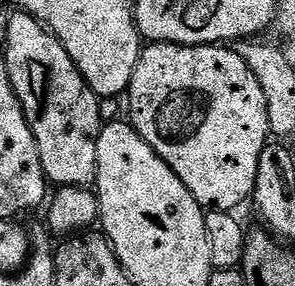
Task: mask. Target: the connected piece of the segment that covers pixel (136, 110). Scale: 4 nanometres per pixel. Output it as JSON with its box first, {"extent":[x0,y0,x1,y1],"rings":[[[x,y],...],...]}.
{"extent":[128,43,272,211],"rings":[[[150,43],[143,48],[142,58],[138,60],[138,66],[132,75],[132,83],[128,90],[128,98],[130,97],[130,117],[128,116],[128,121],[129,124],[133,125],[136,132],[154,148],[156,155],[160,155],[160,159],[164,159],[164,163],[168,163],[168,167],[172,167],[172,171],[180,179],[180,183],[184,183],[184,187],[188,187],[188,191],[195,197],[203,210],[224,209],[234,211],[237,210],[237,205],[242,205],[245,201],[247,204],[251,200],[254,185],[258,181],[260,155],[272,137],[268,103],[265,101],[262,85],[263,83],[256,79],[256,75],[249,69],[248,64],[244,63],[244,59],[240,59],[239,55],[234,53],[233,48],[223,47],[222,45]]]}

